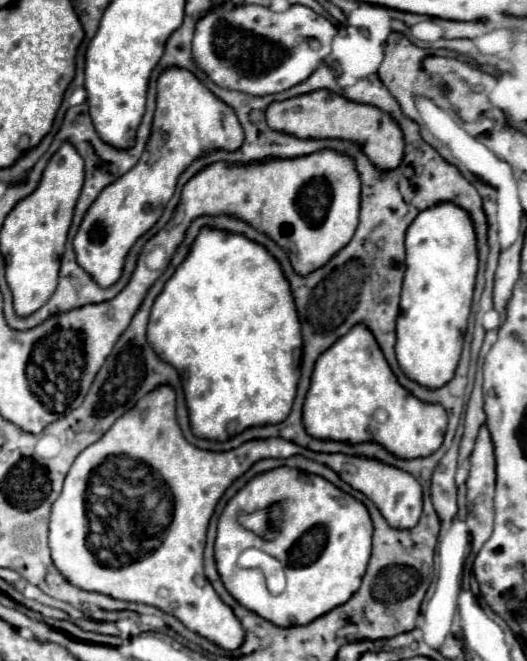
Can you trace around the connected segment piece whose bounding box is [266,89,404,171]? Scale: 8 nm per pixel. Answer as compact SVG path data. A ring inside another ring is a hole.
M324 89L306 93L302 97L292 97L290 101L276 101L266 109L268 127L280 133L288 133L300 139L346 139L362 147L364 155L372 161L378 171L396 169L402 161L404 141L402 131L386 113L378 113L372 105L360 105L346 101L336 93L326 93Z

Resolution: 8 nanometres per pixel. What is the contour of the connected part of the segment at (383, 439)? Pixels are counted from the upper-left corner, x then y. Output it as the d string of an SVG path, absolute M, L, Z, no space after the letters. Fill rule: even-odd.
M358 325L358 329L340 337L318 357L304 401L302 423L314 439L342 441L348 445L374 441L400 459L418 459L428 457L442 445L448 421L440 405L422 403L398 385L374 335Z

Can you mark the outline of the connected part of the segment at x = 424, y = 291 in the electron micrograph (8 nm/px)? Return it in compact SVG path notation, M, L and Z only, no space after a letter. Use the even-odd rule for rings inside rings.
M436 205L434 209L422 211L406 231L406 273L402 283L400 315L396 319L396 359L408 379L428 389L444 387L456 373L464 333L470 317L472 291L478 271L476 235L470 217L456 205Z

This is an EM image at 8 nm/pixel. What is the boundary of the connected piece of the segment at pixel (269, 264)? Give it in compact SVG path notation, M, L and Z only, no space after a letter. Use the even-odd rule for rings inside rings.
M202 229L198 239L192 245L190 255L184 259L184 263L176 269L172 279L164 285L162 293L154 301L154 309L150 313L150 323L146 331L146 339L150 341L150 347L158 355L158 359L166 361L172 365L182 379L184 395L186 395L186 407L188 407L188 417L190 417L190 429L196 437L200 439L212 439L212 441L226 441L228 435L228 423L236 421L236 433L242 433L244 429L250 427L260 427L260 425L276 425L282 423L290 409L292 401L296 395L296 385L298 385L298 367L296 367L296 357L294 351L302 347L302 337L298 329L298 317L294 317L294 301L290 301L290 285L286 277L282 275L282 269L278 269L278 261L262 249L262 245L254 245L254 241L246 241L246 237L238 237L234 233L222 233L216 229Z

